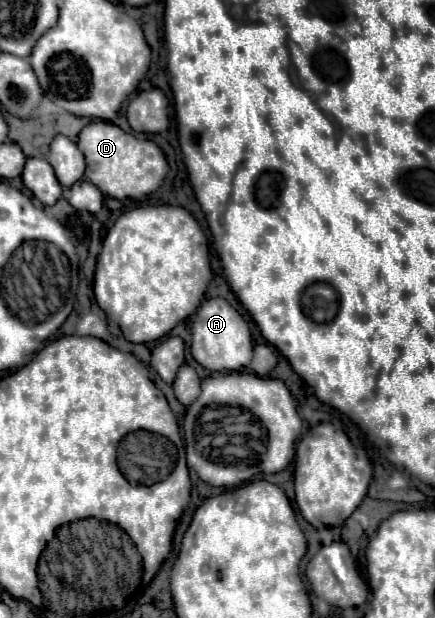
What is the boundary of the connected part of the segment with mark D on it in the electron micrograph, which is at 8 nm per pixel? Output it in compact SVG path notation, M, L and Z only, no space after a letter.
M90 122L78 136L78 148L86 158L86 174L84 178L94 182L102 190L102 194L124 200L124 198L142 198L152 194L164 180L166 174L166 158L162 150L150 142L134 138L126 134L112 122Z

